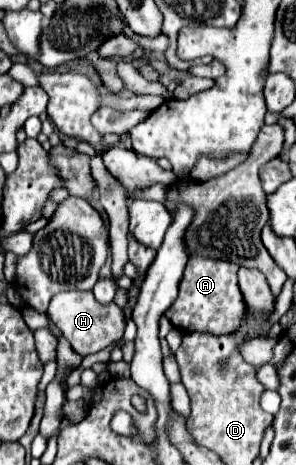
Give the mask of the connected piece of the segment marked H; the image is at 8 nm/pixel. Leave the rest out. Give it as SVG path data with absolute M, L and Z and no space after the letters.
M59 292L47 310L51 322L63 332L63 336L71 342L73 350L81 356L95 354L113 342L123 338L127 320L125 312L119 306L99 306L93 292Z

